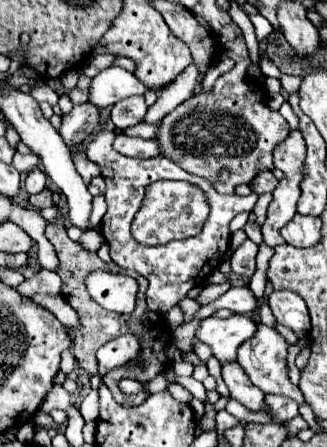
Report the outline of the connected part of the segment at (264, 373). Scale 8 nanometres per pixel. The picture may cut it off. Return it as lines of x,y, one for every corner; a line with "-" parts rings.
258,323
256,335
252,339
244,341
238,347
238,363
242,365
242,369
246,371
246,375
250,377
250,381
254,385
258,385
258,389
262,389
264,393
274,393
274,395
290,397
298,405
304,405
306,399
302,397
300,387
294,385
290,381
290,377
288,377
288,349
290,349
290,343
276,329

